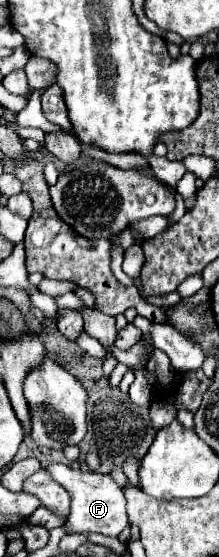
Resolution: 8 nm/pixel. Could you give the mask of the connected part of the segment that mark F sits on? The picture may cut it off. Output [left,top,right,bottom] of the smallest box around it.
[44,463,128,537]

